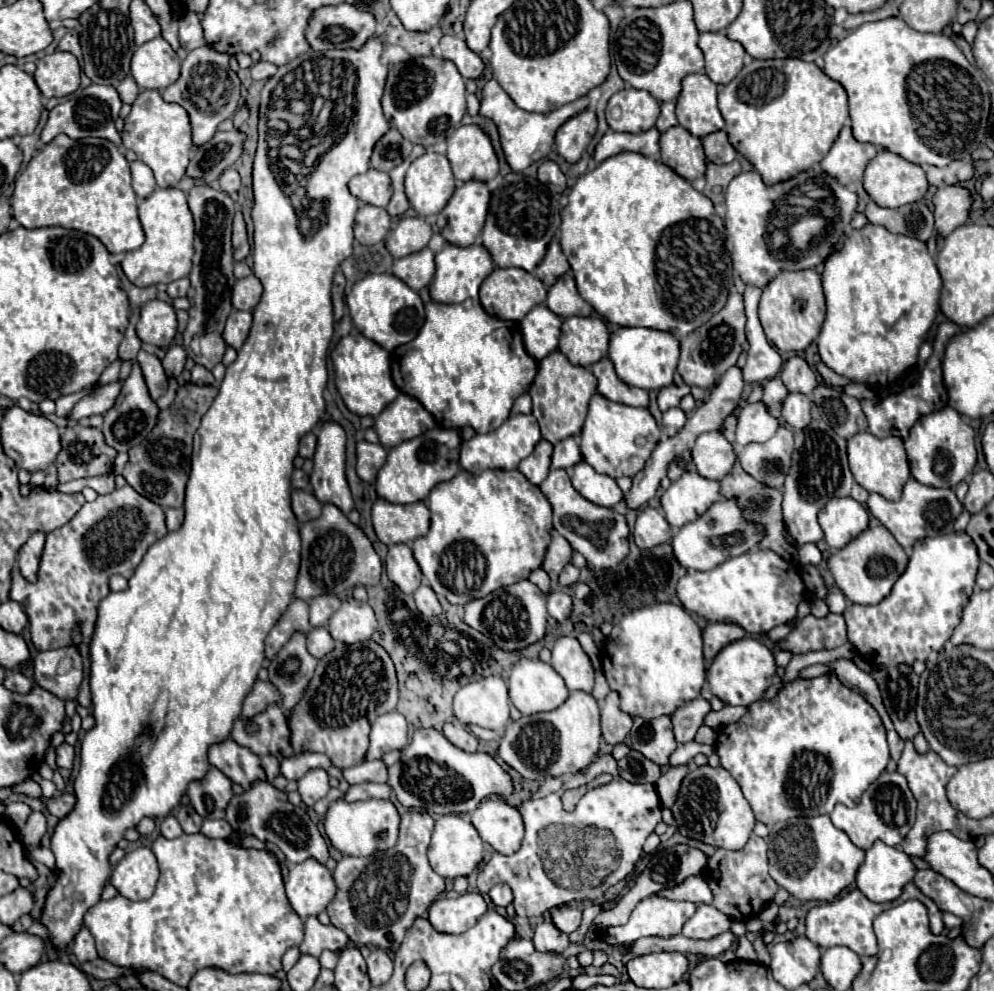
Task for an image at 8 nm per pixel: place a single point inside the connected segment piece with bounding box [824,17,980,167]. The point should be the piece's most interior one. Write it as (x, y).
(872, 63)

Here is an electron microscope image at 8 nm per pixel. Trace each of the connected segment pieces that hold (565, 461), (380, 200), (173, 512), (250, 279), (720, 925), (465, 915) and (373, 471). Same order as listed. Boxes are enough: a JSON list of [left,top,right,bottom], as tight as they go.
[[552,437,582,469],[350,169,392,207],[166,507,184,531],[232,275,262,311],[682,905,730,939],[430,893,486,933],[356,441,386,483]]

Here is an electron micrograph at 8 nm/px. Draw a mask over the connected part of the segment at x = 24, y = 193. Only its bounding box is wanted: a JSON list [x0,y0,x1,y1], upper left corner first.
[10,135,144,253]

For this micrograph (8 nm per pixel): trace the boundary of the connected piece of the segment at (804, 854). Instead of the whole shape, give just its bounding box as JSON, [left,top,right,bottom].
[768,815,864,901]

